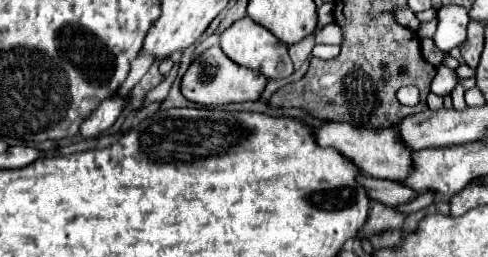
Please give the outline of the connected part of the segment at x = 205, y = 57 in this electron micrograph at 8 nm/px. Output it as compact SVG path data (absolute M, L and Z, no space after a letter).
M213 46L199 54L191 66L187 68L185 76L181 78L181 94L201 106L215 106L215 104L229 104L229 102L247 102L259 100L261 92L265 90L267 78L259 70L249 70L235 64L219 46Z

